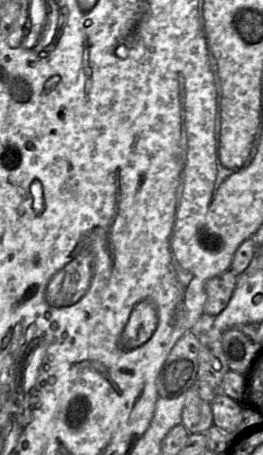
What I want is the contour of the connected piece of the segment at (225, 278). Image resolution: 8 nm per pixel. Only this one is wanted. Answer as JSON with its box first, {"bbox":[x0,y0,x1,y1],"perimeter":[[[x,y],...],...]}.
{"bbox":[205,270,237,317],"perimeter":[[[226,270],[206,281],[205,314],[215,317],[227,306],[237,283],[237,276],[232,270]]]}

